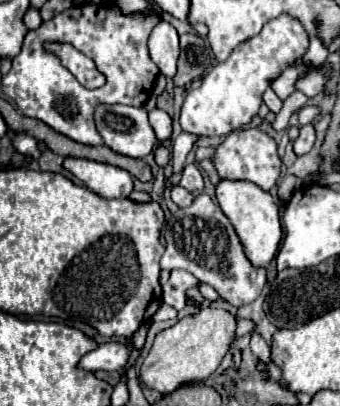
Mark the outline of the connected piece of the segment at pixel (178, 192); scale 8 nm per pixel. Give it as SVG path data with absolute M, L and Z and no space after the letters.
M174 186L174 188L172 188L172 200L174 200L174 204L178 204L180 208L186 208L186 206L192 204L194 194L188 192L188 190L182 188L182 186Z

